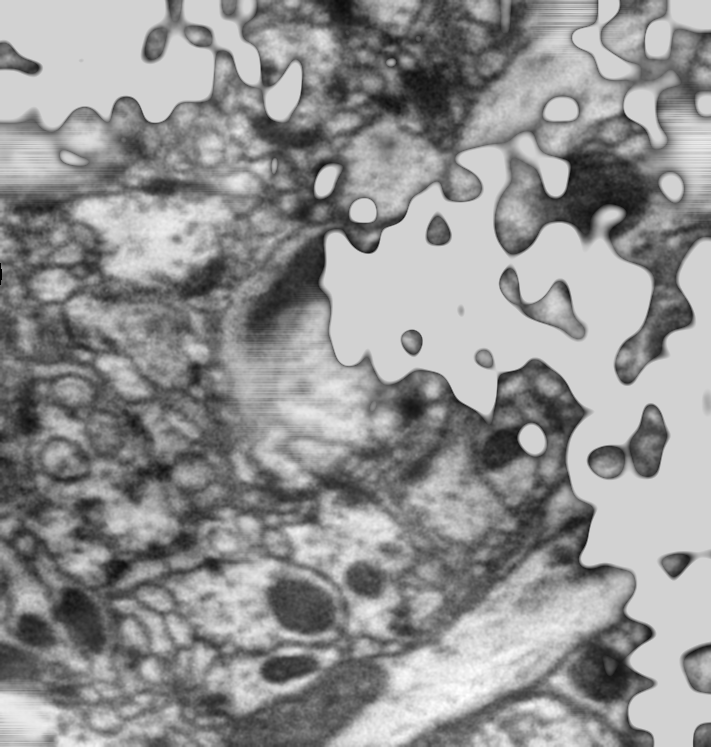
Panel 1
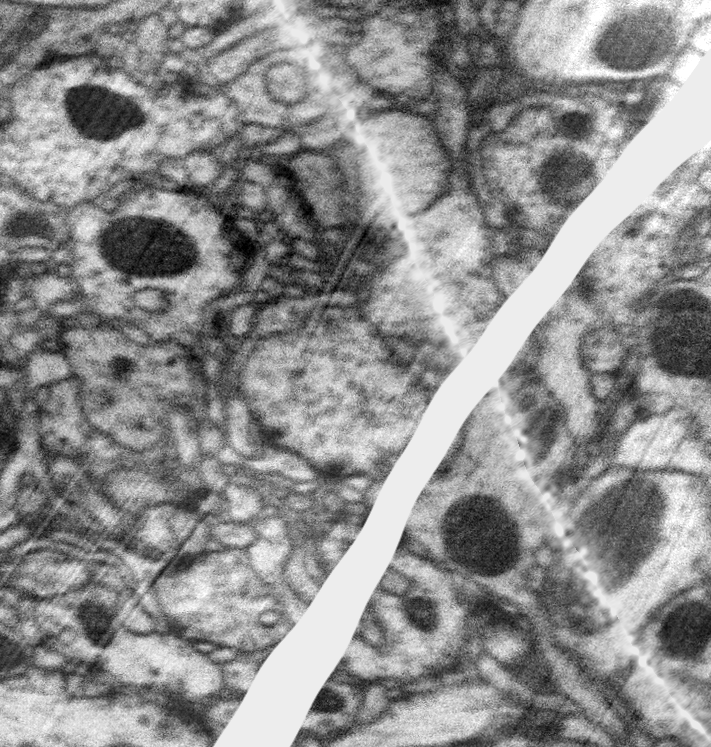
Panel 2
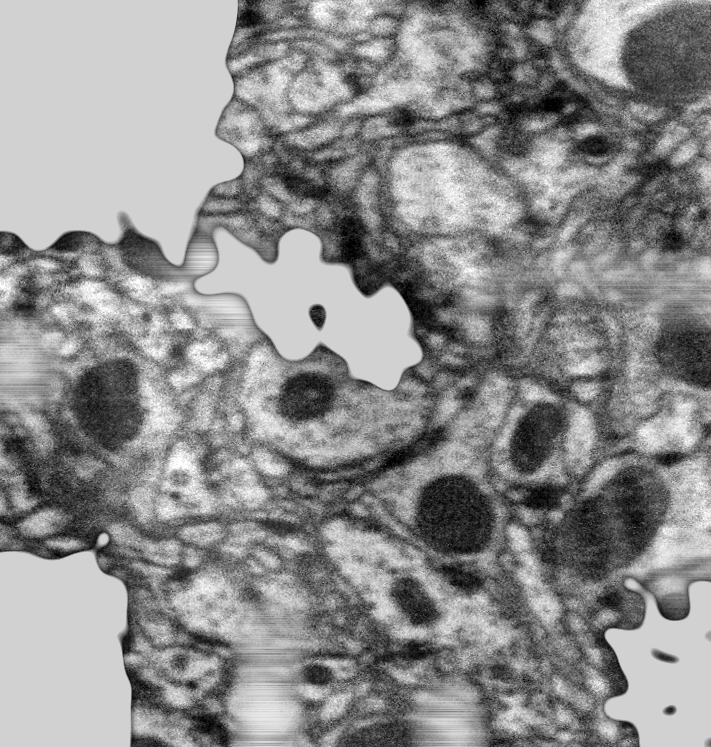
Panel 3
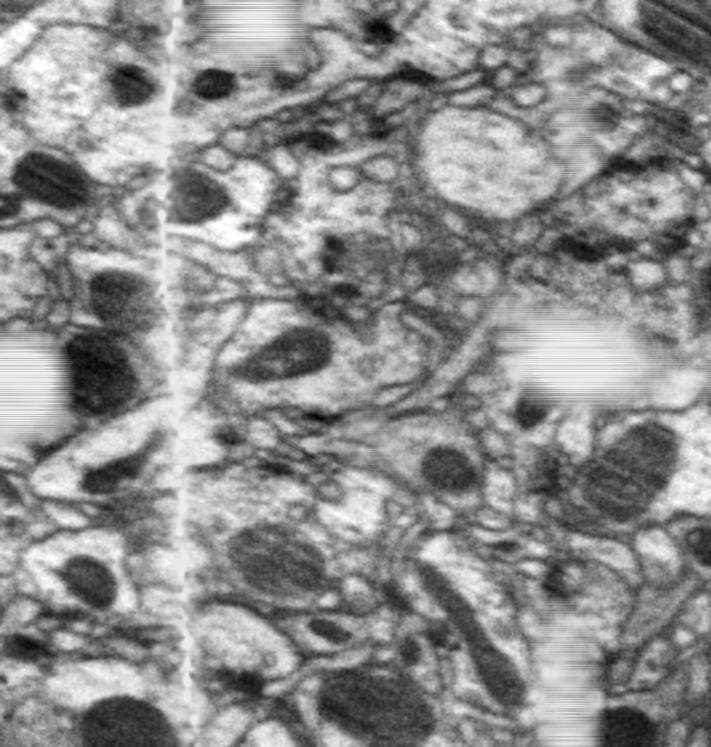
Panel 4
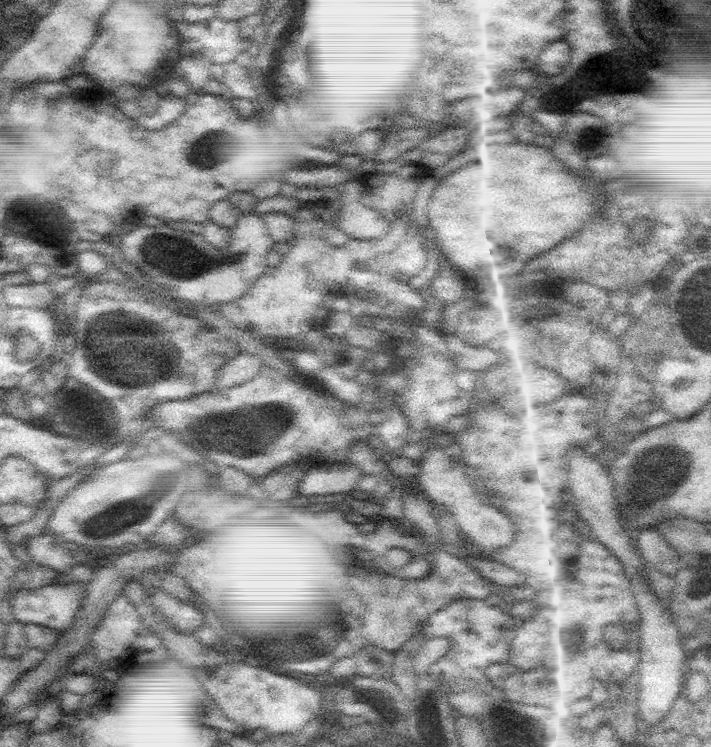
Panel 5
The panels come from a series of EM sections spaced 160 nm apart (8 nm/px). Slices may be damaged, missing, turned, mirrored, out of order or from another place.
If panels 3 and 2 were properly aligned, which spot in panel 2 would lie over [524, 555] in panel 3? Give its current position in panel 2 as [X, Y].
[547, 575]

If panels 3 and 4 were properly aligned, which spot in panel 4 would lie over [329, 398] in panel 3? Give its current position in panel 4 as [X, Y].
[329, 351]

